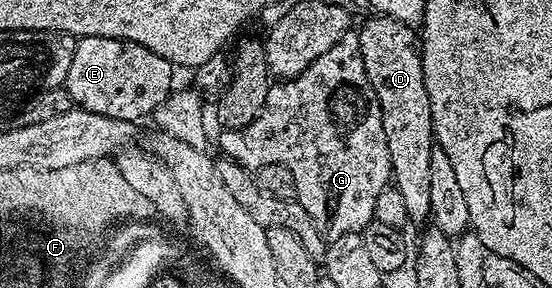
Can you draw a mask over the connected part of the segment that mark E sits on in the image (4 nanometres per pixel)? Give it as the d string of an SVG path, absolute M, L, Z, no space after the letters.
M82 35L77 39L64 89L82 111L136 123L144 115L152 116L171 94L175 87L173 74L172 63L159 57L159 53L143 49L143 45L126 39Z

